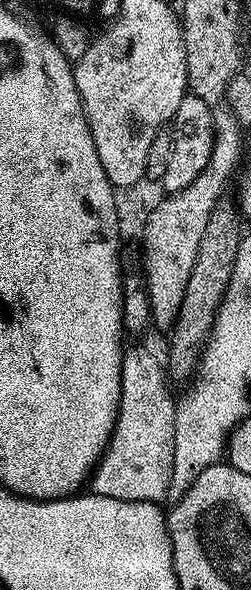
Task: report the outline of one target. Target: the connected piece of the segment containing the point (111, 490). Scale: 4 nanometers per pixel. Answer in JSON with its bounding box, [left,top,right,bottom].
[91,348,177,502]

